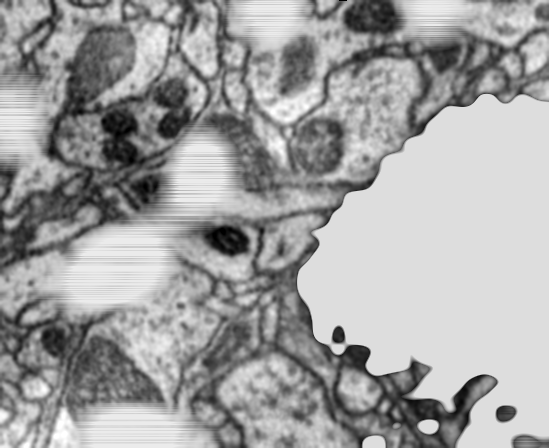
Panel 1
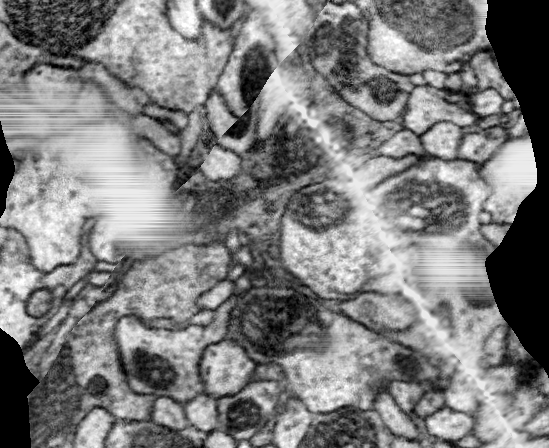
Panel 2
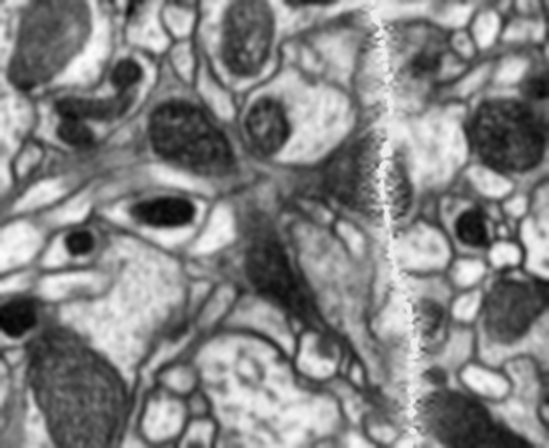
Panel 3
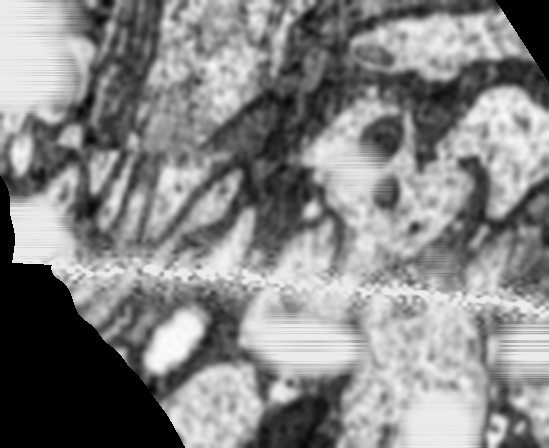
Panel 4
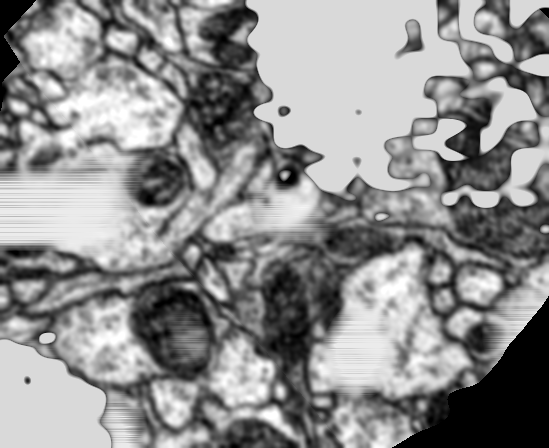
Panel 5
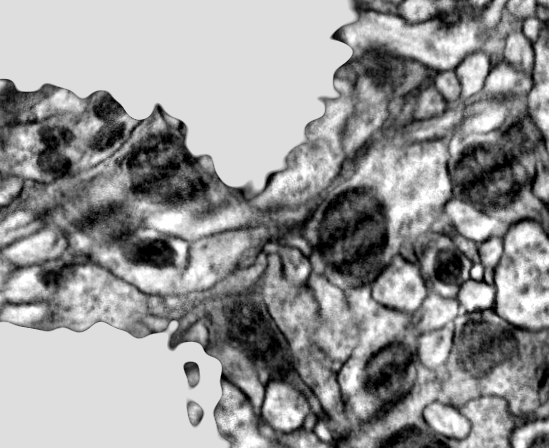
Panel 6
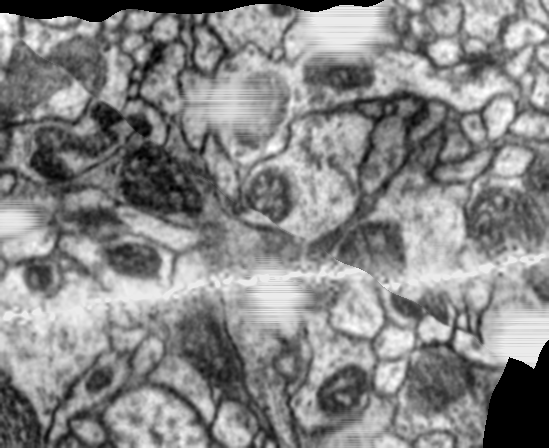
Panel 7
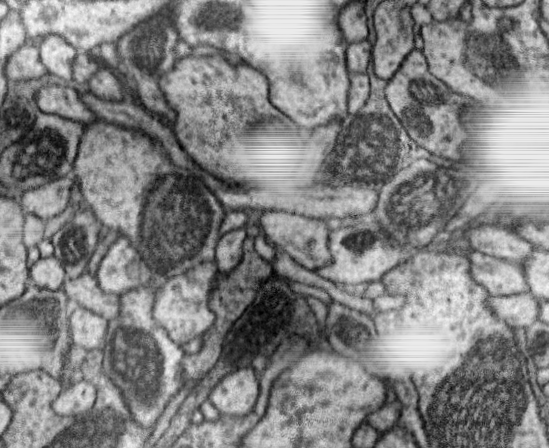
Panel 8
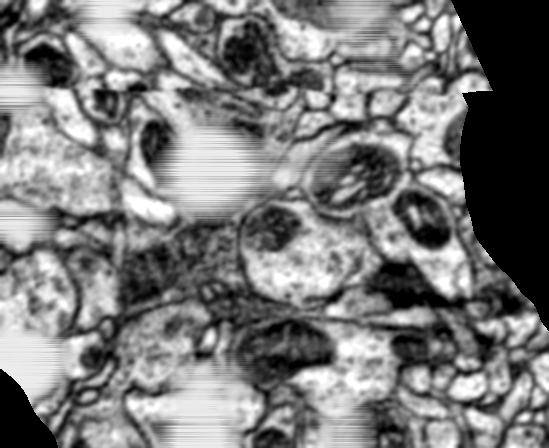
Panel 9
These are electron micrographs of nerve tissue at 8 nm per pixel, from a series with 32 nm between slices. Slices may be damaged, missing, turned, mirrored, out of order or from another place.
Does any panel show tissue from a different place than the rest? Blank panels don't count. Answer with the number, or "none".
4

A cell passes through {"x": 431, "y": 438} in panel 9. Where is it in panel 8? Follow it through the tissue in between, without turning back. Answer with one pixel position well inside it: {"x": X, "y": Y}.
{"x": 66, "y": 102}

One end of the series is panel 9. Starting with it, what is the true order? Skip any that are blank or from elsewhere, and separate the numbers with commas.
9, 2, 3, 7, 6, 1, 8, 5

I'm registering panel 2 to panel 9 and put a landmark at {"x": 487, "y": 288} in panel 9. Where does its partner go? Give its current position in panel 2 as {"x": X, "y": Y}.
{"x": 514, "y": 357}

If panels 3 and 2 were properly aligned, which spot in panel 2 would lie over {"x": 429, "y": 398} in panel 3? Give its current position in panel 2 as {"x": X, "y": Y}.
{"x": 75, "y": 381}

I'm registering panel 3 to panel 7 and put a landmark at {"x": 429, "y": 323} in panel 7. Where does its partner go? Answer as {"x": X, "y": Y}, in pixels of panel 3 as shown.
{"x": 498, "y": 249}

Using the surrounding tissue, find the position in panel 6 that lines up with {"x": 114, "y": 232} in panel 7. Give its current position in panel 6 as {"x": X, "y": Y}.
{"x": 125, "y": 227}

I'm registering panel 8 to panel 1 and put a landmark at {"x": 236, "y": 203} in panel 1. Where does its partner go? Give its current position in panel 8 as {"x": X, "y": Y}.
{"x": 356, "y": 204}

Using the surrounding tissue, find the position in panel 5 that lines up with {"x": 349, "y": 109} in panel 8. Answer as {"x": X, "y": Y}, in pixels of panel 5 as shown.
{"x": 181, "y": 97}

